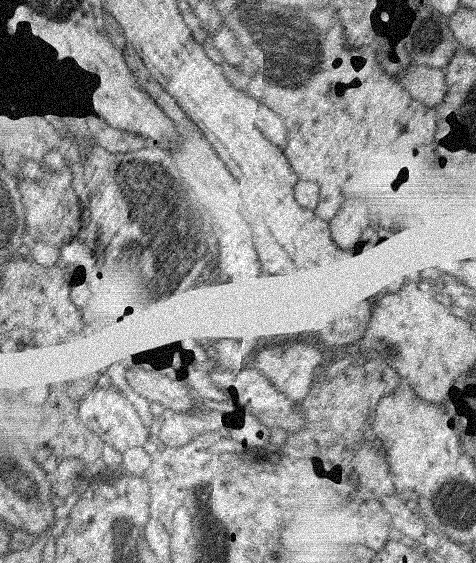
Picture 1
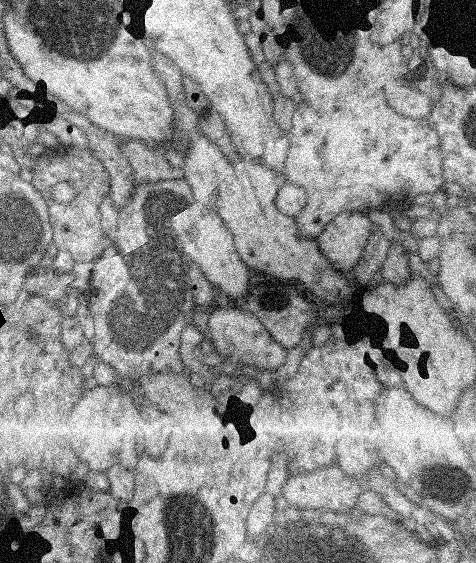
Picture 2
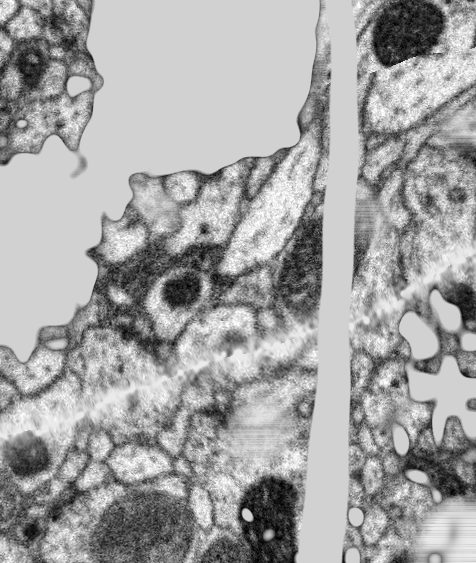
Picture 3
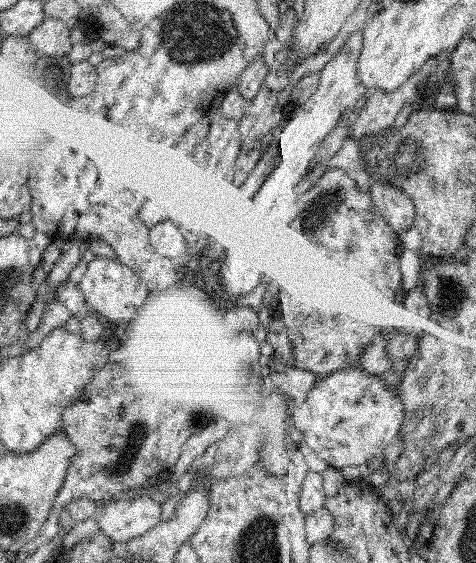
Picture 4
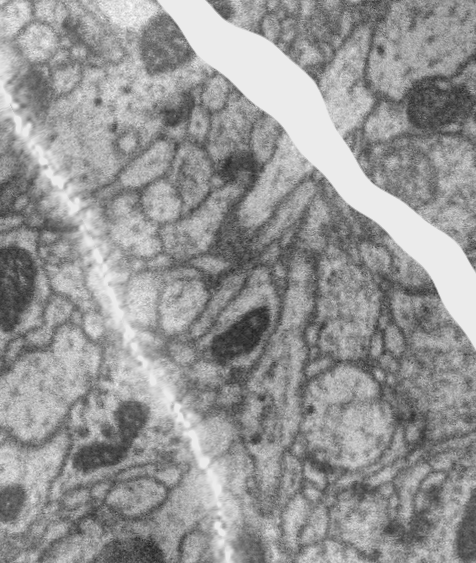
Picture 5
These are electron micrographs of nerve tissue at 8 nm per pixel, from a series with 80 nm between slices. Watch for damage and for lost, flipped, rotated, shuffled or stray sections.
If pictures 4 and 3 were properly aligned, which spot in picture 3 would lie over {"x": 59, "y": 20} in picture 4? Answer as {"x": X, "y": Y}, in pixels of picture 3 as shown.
{"x": 37, "y": 18}

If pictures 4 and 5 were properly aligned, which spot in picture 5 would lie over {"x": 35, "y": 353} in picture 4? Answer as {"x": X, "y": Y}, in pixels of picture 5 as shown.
{"x": 47, "y": 335}

